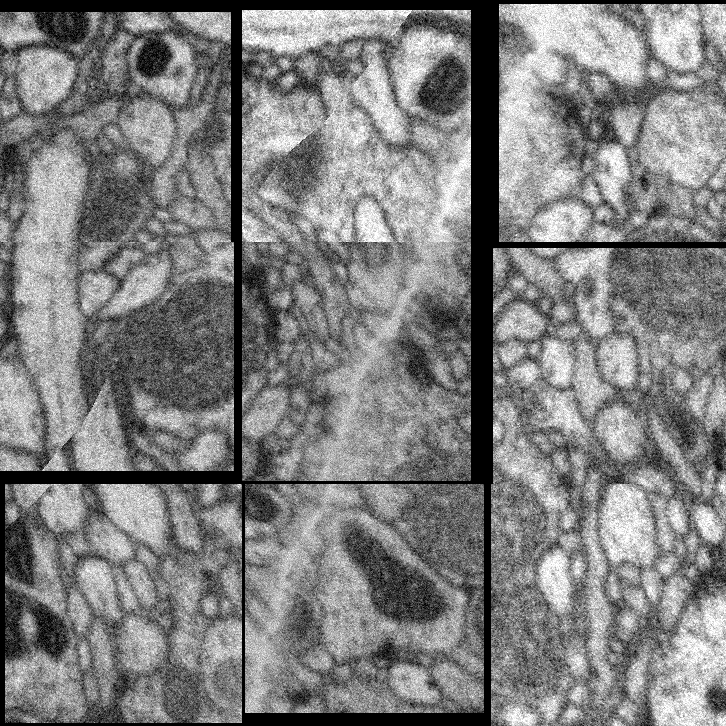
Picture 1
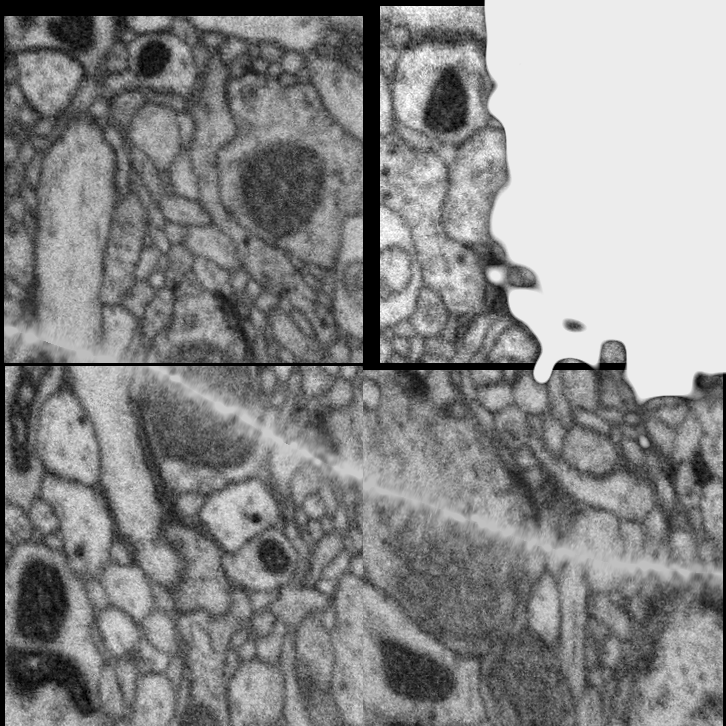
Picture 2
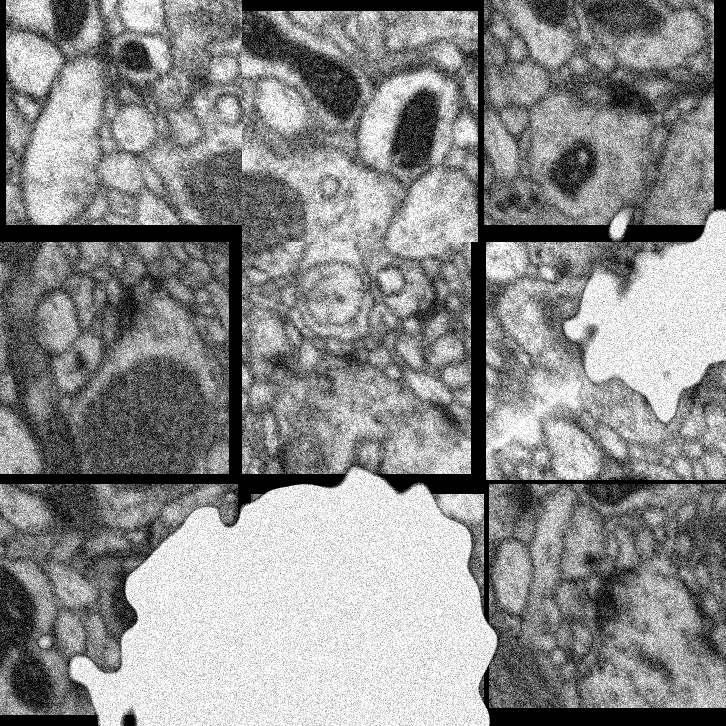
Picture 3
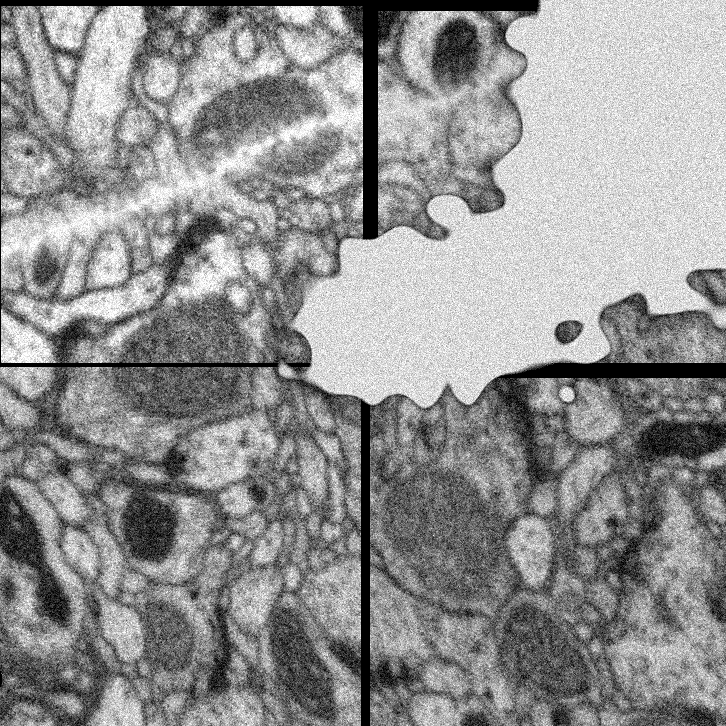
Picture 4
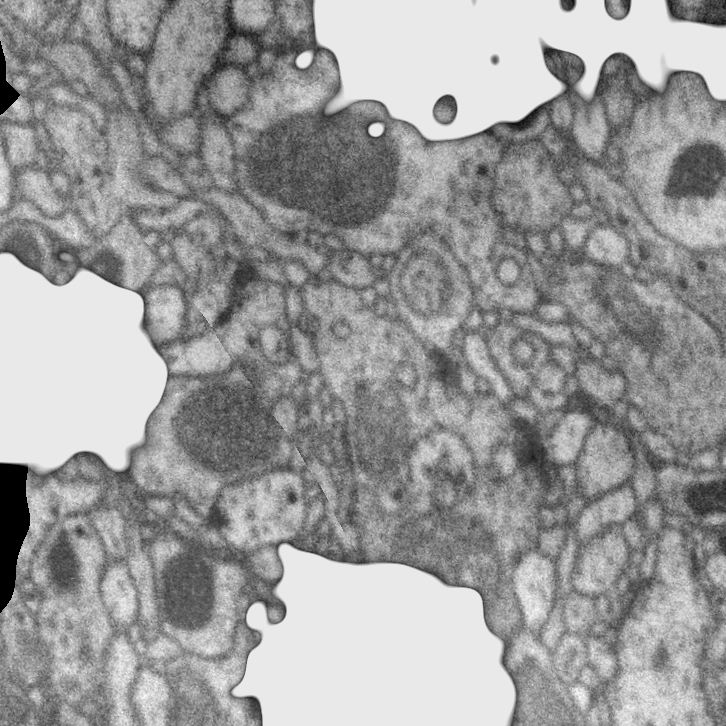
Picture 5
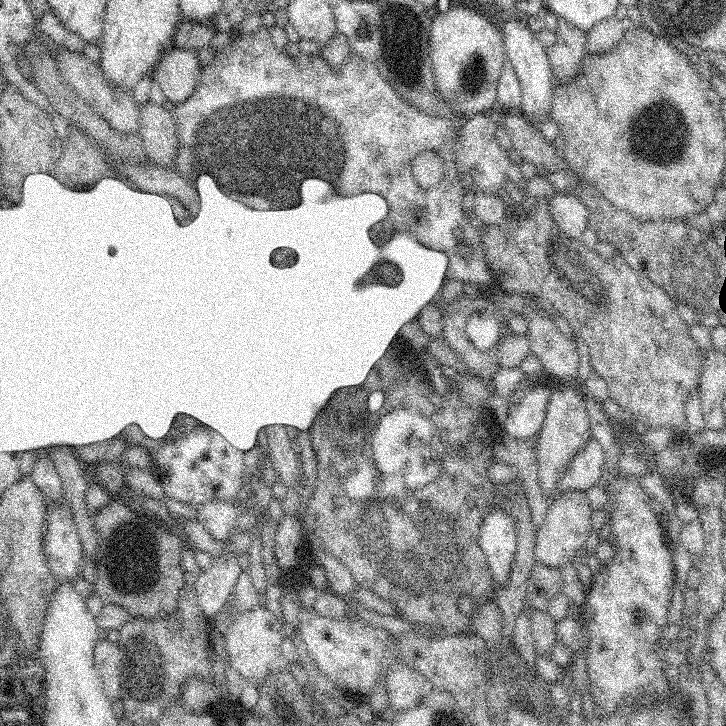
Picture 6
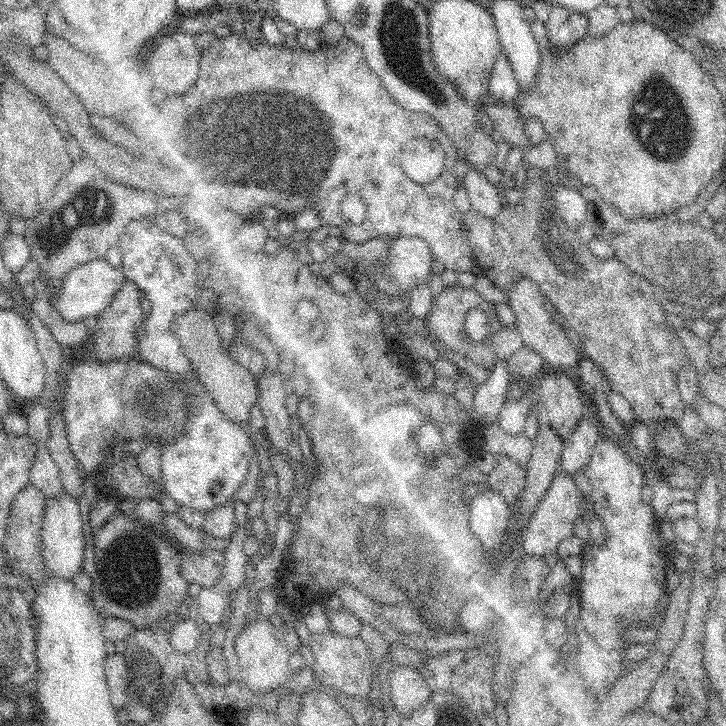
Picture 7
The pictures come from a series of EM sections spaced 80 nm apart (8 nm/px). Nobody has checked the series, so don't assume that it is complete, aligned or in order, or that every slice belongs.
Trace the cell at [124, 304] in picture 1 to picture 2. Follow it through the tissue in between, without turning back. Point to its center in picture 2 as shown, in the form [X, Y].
[158, 316]

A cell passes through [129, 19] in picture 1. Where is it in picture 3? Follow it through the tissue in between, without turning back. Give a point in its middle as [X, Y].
[142, 9]

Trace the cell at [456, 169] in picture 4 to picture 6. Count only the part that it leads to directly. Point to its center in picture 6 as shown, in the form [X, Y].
[478, 152]

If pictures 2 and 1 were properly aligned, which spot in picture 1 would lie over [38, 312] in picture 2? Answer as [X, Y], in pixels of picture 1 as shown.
[13, 267]

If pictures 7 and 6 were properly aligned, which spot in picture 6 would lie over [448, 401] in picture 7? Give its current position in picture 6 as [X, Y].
[454, 410]

